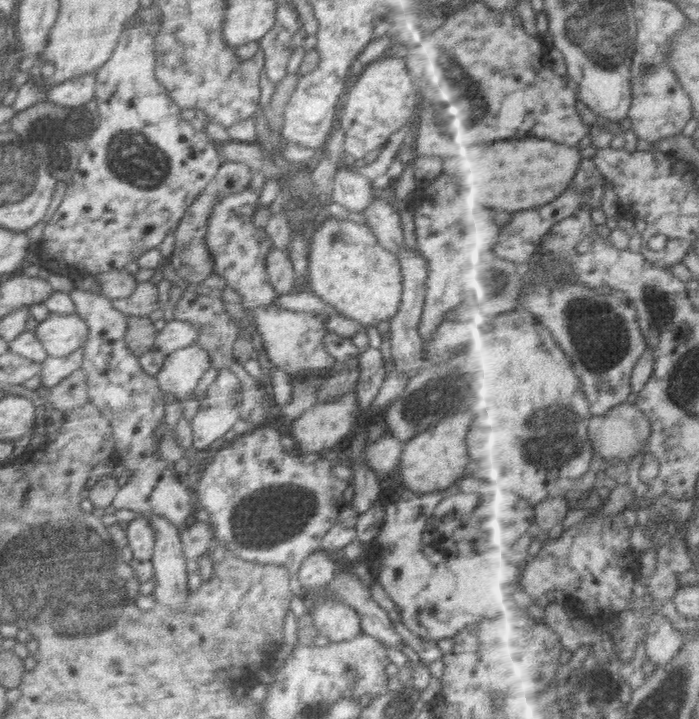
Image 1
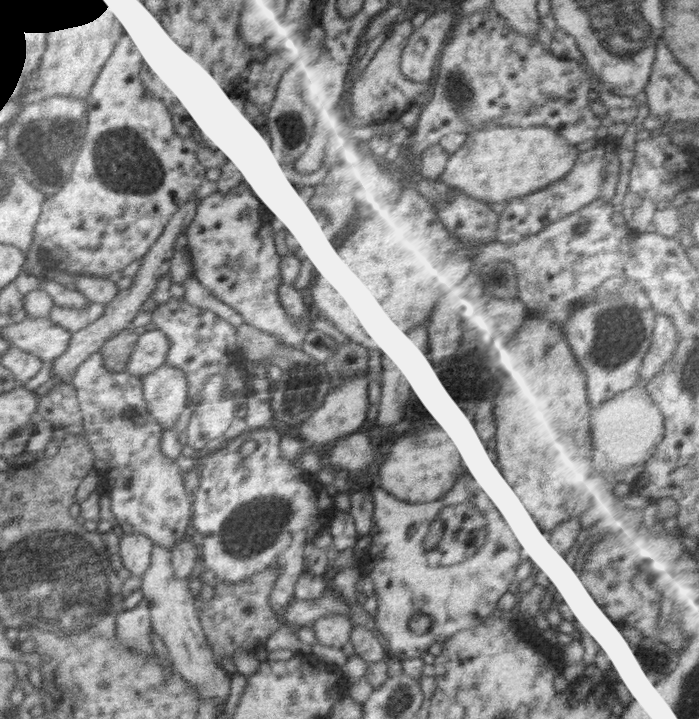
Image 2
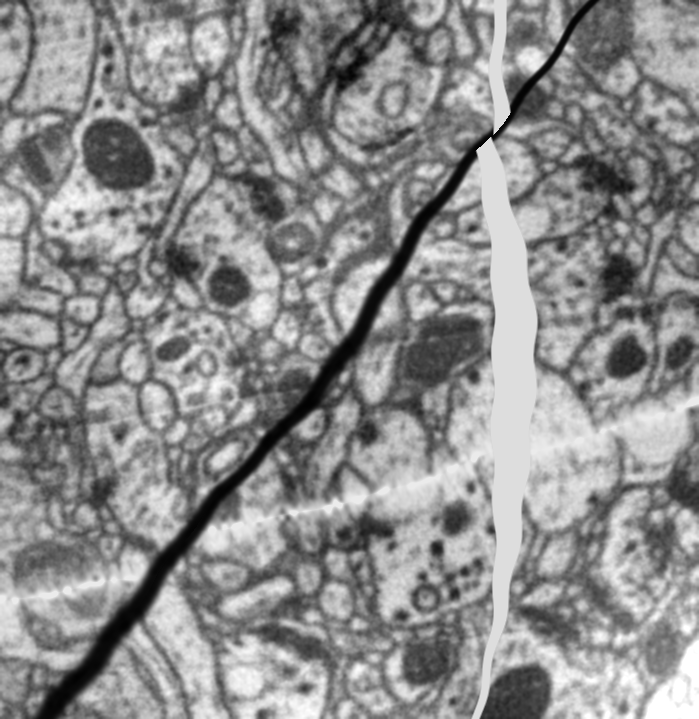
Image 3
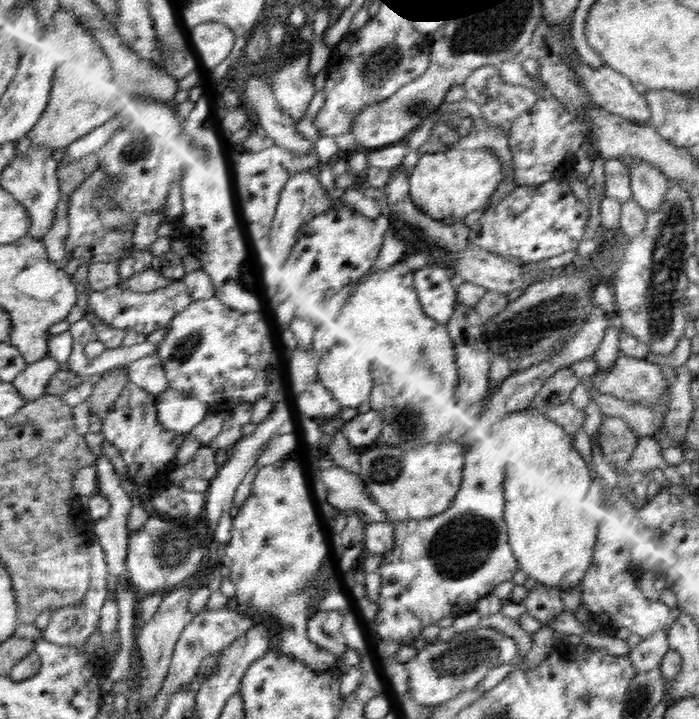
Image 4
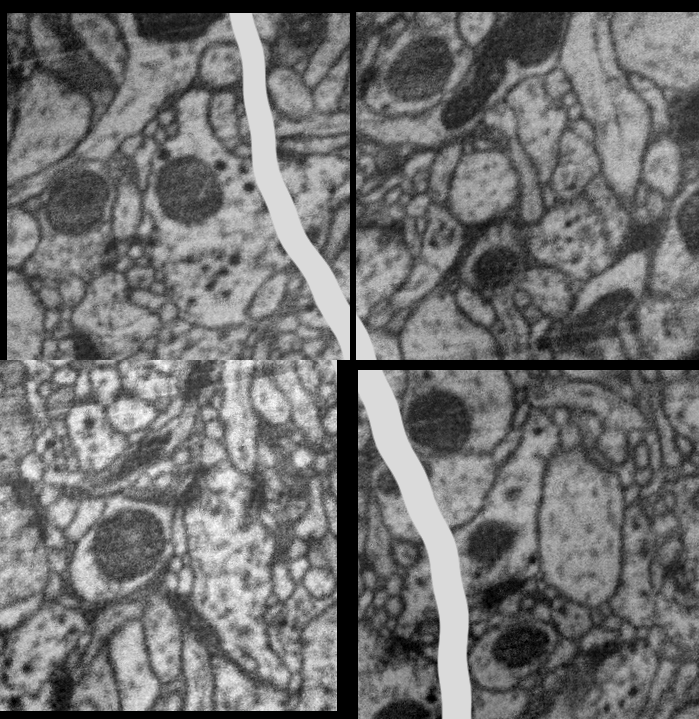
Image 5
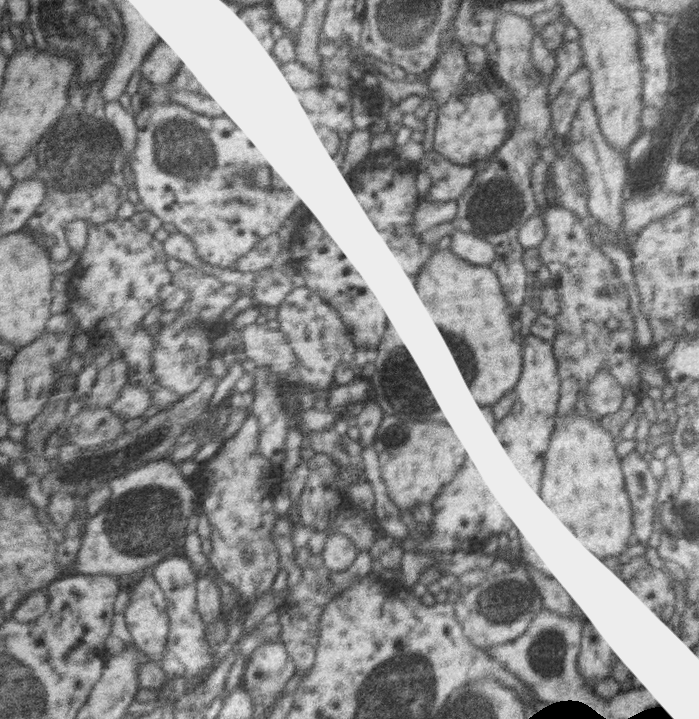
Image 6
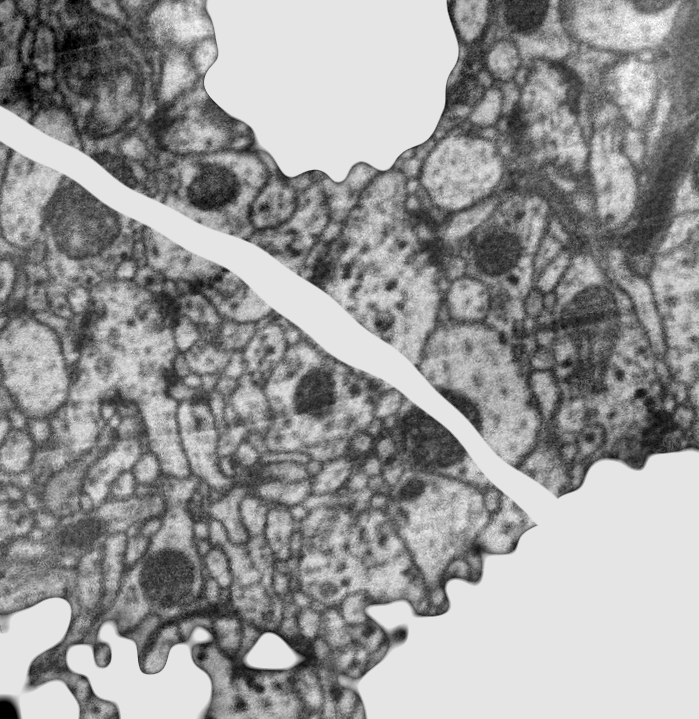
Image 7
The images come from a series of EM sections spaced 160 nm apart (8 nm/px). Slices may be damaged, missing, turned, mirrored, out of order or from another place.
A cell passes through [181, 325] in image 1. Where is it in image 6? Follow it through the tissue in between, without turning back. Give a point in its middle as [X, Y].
[110, 382]

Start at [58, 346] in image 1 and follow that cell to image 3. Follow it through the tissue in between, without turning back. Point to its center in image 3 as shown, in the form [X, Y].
[31, 330]

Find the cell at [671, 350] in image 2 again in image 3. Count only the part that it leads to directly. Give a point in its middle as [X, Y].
[682, 330]

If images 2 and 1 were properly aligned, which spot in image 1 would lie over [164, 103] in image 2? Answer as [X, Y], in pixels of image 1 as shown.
[174, 95]

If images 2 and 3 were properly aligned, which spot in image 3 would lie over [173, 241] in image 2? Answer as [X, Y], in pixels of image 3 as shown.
[171, 238]

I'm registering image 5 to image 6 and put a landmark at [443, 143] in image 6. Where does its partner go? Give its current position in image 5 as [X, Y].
[447, 204]

